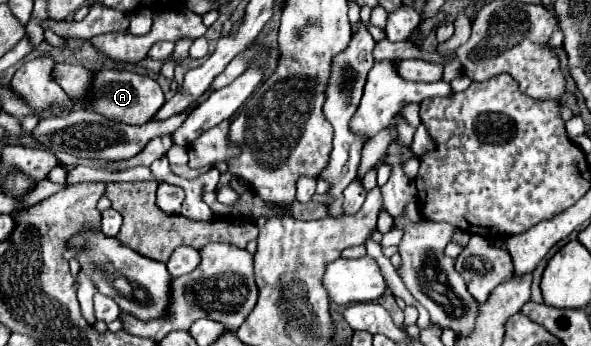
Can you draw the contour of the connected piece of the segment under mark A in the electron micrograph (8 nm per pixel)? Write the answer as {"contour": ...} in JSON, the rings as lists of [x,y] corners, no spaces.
{"contour":[[[98,71],[94,75],[94,107],[92,111],[112,119],[112,121],[120,121],[120,123],[128,123],[128,125],[142,125],[144,121],[150,121],[150,117],[156,115],[156,111],[164,105],[164,93],[160,89],[160,85],[148,77],[148,75],[140,75],[140,73],[130,73],[130,71]]]}

